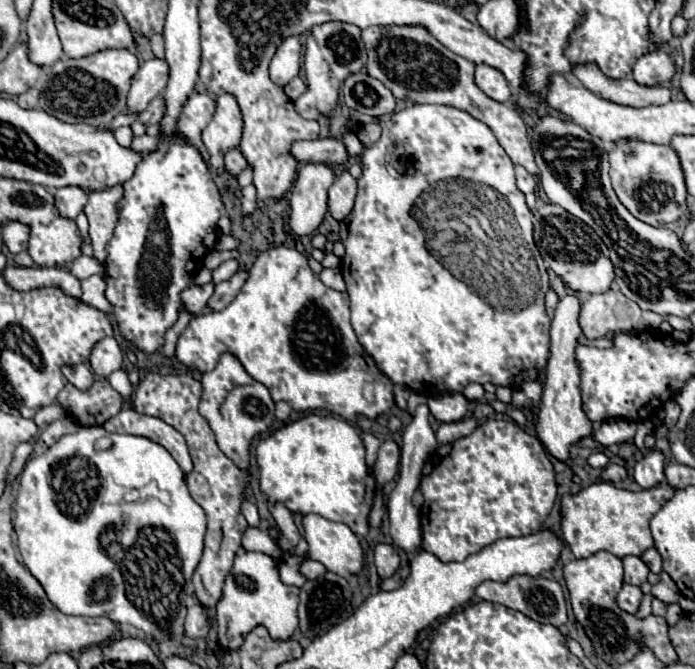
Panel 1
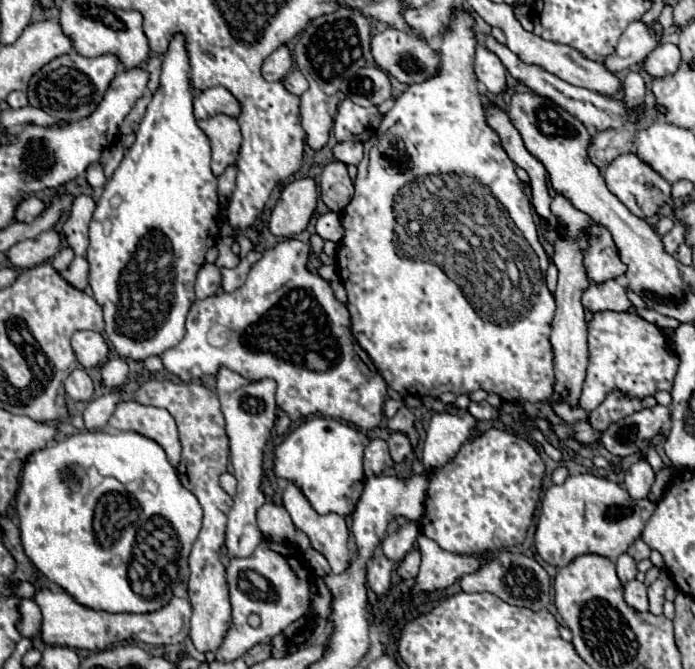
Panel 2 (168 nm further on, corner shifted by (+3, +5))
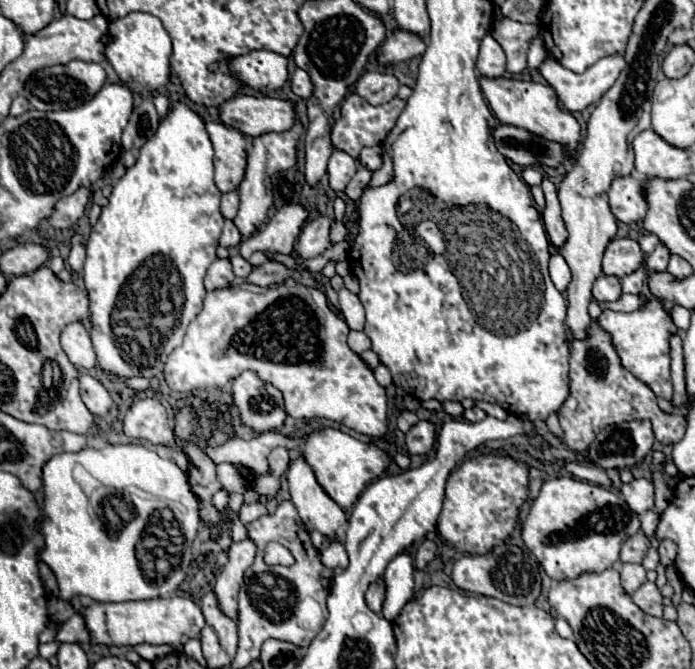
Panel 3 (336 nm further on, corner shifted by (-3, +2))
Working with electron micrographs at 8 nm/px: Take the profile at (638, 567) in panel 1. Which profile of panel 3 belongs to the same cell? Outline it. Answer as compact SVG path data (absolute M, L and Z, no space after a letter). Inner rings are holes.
M622 564L620 566L620 580L622 580L622 588L628 594L632 594L634 590L638 590L646 582L646 570L642 568L642 564Z

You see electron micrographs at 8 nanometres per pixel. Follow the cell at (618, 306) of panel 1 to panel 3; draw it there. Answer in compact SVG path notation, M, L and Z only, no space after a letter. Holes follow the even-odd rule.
M600 276L594 282L592 296L596 302L616 302L622 296L622 286L616 276Z

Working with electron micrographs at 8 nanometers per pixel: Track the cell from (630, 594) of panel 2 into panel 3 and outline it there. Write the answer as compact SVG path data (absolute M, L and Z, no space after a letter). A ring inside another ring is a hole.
M646 582L642 584L634 594L632 600L650 616L662 616L662 594L656 588L654 582Z

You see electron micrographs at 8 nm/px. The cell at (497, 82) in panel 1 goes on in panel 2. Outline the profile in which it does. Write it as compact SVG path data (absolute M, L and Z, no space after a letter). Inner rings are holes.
M482 43L476 45L476 63L474 71L478 81L490 91L490 93L502 93L506 89L506 67L502 61L486 49Z

